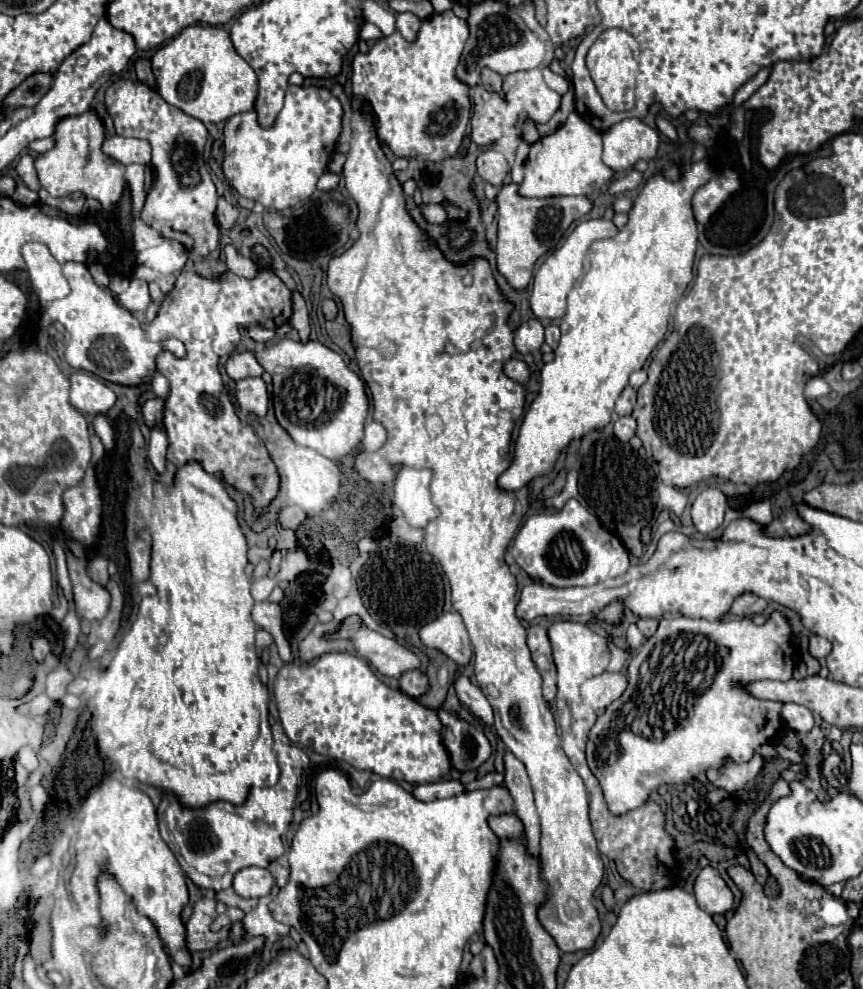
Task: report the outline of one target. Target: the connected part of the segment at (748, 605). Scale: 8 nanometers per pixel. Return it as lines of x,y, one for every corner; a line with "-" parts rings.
745,593
741,597
735,599
733,607
731,607
731,613
737,615
737,617
751,617
751,615
757,615
757,613
763,613
763,609
767,607
767,601
753,595
753,593

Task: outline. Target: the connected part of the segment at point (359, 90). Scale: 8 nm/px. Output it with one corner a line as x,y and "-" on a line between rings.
445,11
425,19
413,43
405,43
395,31
379,39
367,53
355,55
355,103
363,99
371,103
377,135
397,157
437,163
453,157
461,147
465,127
471,119
471,101
469,87
455,79
455,67
467,37
467,21
453,11

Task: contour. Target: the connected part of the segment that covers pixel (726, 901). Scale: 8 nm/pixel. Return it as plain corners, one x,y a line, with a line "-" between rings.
711,865
701,869
701,873
695,879
693,891
695,891
697,905
703,911
707,911
709,915
727,913
733,907
731,889
727,887
727,883
719,875
719,871
715,867
711,867

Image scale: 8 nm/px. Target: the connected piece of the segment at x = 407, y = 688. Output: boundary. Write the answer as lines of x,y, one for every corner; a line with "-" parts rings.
409,671
405,675
401,675
399,679
401,691
409,697
419,697
429,689
429,679
423,671

